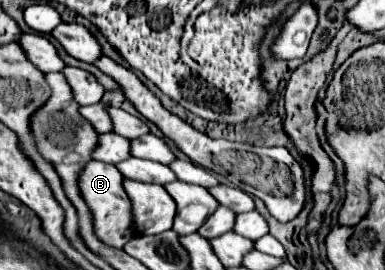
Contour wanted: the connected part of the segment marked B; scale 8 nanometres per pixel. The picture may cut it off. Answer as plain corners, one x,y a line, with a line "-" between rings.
88,162
80,170
78,188
80,188
80,196
84,198
84,202
88,204
90,212
92,212
96,238
100,238
104,244
110,244
112,248
122,248
128,242
128,238
134,234
130,200
126,198
126,192
122,188
122,174
112,164

